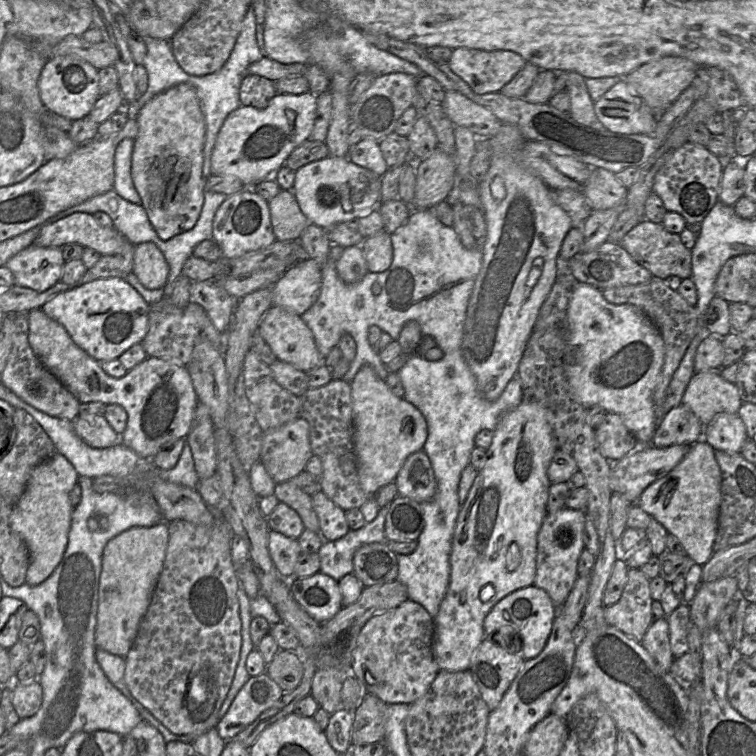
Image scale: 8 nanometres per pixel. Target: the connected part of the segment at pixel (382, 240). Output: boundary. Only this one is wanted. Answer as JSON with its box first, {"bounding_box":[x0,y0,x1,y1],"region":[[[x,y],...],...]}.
{"bounding_box":[361,232,393,273],"region":[[[379,232],[365,238],[361,244],[369,272],[380,273],[387,270],[393,261],[391,234]]]}

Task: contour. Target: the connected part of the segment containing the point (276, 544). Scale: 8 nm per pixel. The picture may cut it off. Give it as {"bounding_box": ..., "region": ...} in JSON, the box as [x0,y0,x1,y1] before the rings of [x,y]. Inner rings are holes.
{"bounding_box":[268,530,302,579],"region":[[[270,530],[268,537],[268,550],[280,576],[285,579],[291,579],[294,577],[295,566],[300,554],[302,553],[297,539]]]}

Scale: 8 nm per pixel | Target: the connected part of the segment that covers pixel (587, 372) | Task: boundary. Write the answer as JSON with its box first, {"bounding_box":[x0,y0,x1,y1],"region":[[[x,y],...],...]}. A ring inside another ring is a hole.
{"bounding_box":[564,283,665,447],"region":[[[577,283],[571,292],[564,371],[575,399],[585,408],[600,406],[620,416],[639,447],[651,445],[657,427],[653,392],[664,362],[665,344],[655,324],[632,304],[609,303],[602,290]]]}

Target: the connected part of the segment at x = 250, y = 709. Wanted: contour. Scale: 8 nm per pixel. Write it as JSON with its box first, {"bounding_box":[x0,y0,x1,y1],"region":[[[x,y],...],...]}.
{"bounding_box":[217,672,283,741],"region":[[[266,672],[250,677],[237,693],[226,715],[217,724],[219,736],[224,741],[234,738],[264,711],[272,708],[283,693]]]}

